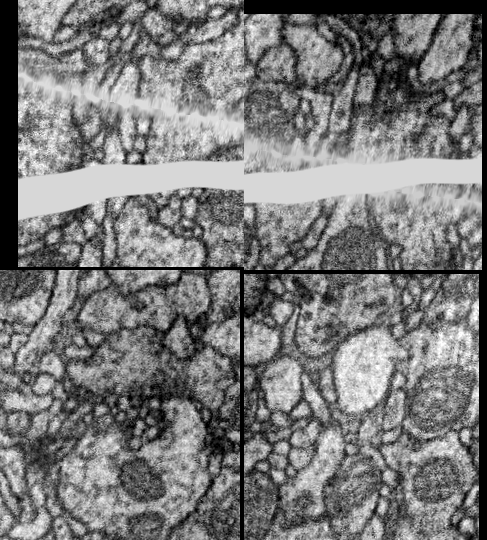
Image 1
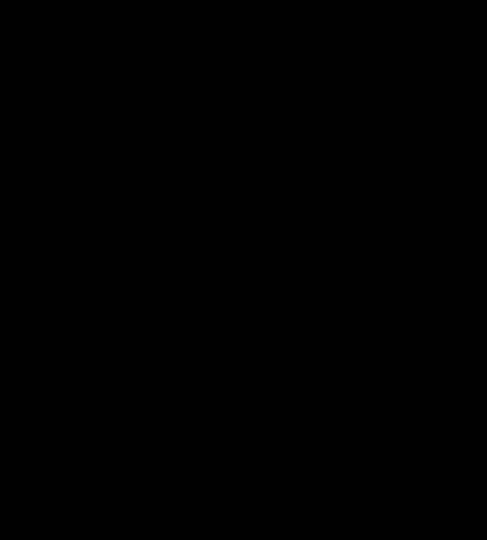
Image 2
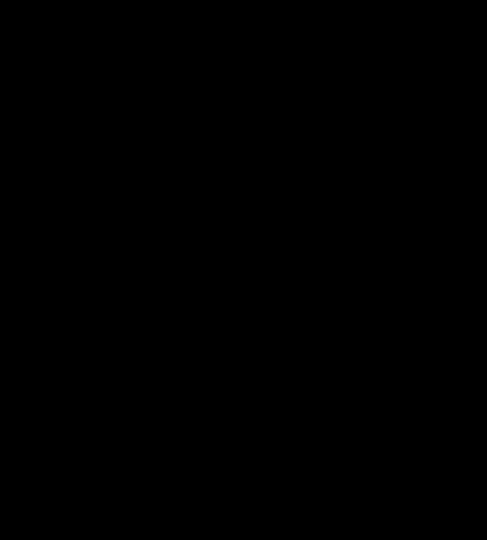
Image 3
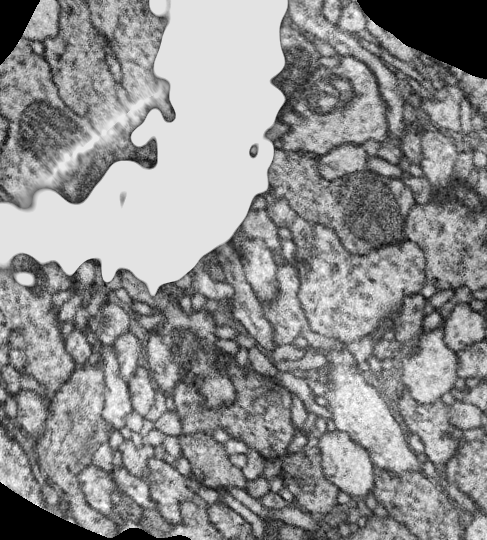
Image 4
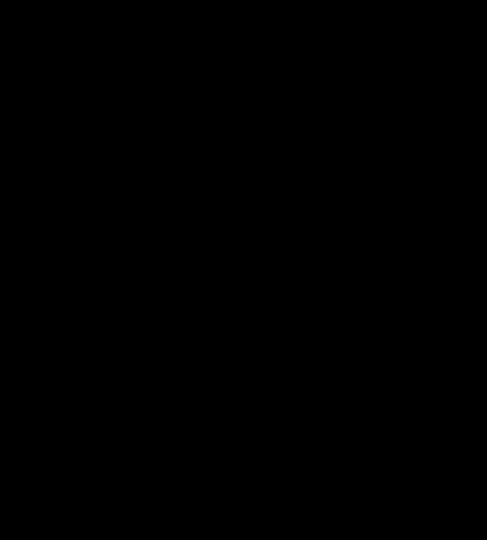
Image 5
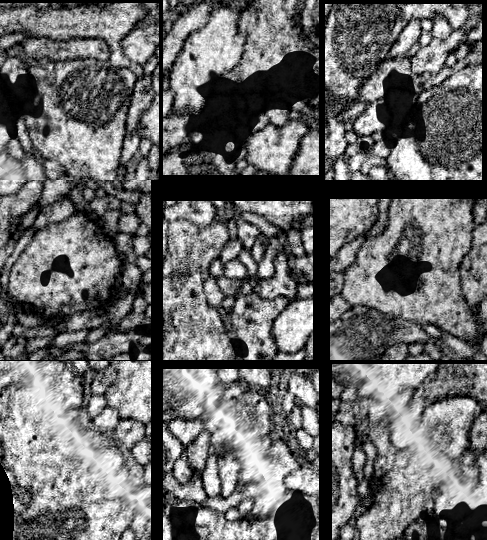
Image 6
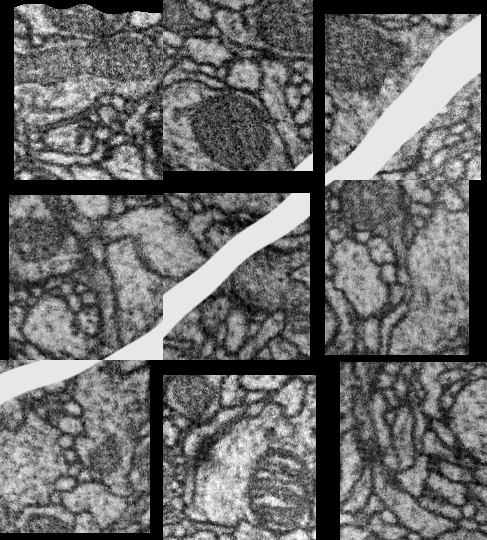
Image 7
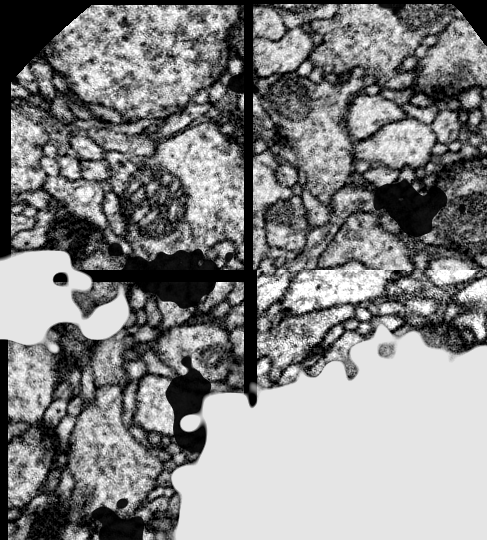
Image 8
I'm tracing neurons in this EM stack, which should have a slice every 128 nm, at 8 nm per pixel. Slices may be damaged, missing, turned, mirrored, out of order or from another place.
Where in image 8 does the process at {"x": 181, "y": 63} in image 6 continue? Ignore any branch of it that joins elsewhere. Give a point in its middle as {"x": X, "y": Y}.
{"x": 356, "y": 277}

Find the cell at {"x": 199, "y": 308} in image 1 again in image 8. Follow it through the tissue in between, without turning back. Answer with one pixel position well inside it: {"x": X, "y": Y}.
{"x": 194, "y": 184}

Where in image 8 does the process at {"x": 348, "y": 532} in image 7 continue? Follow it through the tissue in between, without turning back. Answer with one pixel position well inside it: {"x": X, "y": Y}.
{"x": 69, "y": 167}

